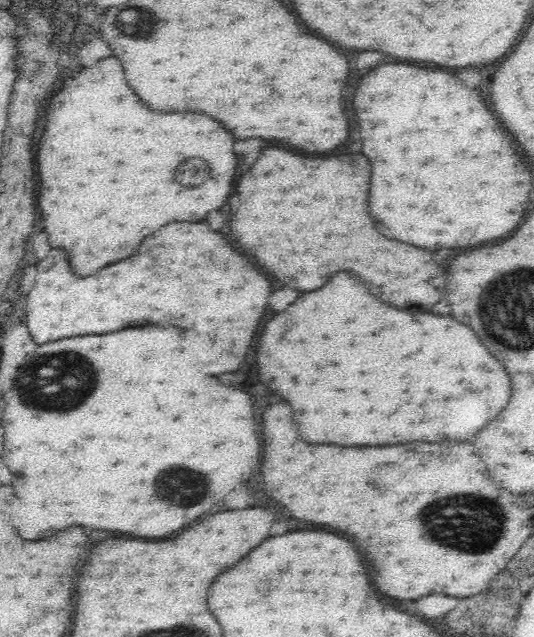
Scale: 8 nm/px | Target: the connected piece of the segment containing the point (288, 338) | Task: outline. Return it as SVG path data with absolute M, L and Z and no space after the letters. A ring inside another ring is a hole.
M337 272L325 286L301 294L285 312L275 314L265 324L257 344L257 366L261 382L291 404L297 430L309 444L385 446L441 440L463 442L469 436L477 436L507 406L511 396L505 368L465 324L453 316L407 312L379 302L349 272Z

